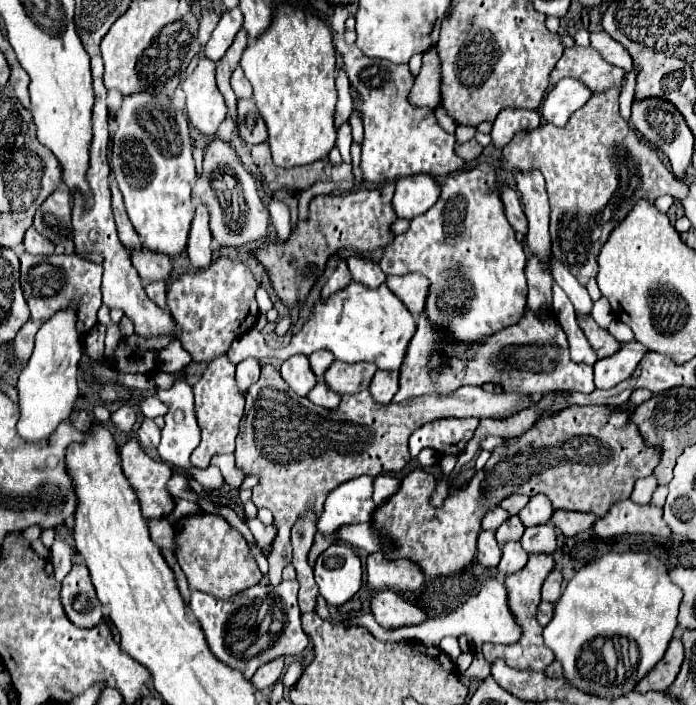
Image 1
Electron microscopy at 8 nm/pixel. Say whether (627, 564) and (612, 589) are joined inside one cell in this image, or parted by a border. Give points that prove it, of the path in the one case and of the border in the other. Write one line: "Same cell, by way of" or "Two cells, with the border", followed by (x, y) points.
Same cell, by way of (618, 577)

